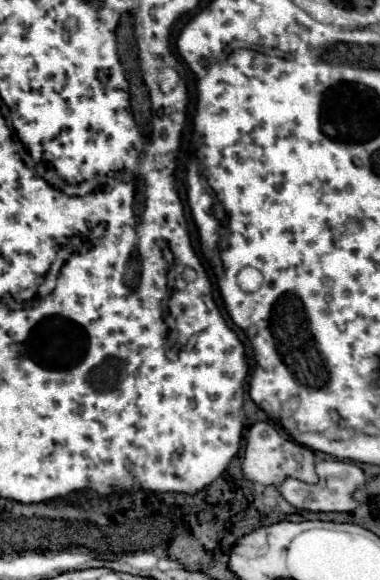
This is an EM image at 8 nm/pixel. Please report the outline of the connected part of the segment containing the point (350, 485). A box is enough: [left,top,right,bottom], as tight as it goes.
[278,461,364,511]

